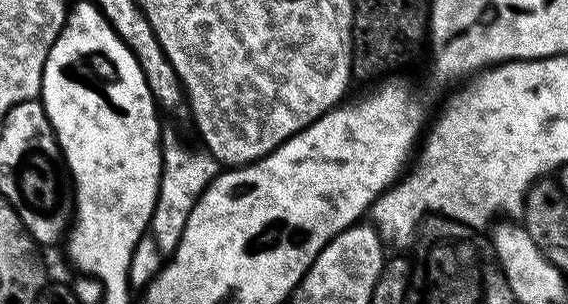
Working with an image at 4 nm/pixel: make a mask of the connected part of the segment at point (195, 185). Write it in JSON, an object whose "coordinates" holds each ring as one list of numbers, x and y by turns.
{"coordinates":[[165,126,160,132,162,173,150,224,150,235,156,238,156,243,160,247,175,248,190,217,190,209,194,209,198,197,222,170,222,164,208,150,196,147,187,147,183,137,172,127]]}

